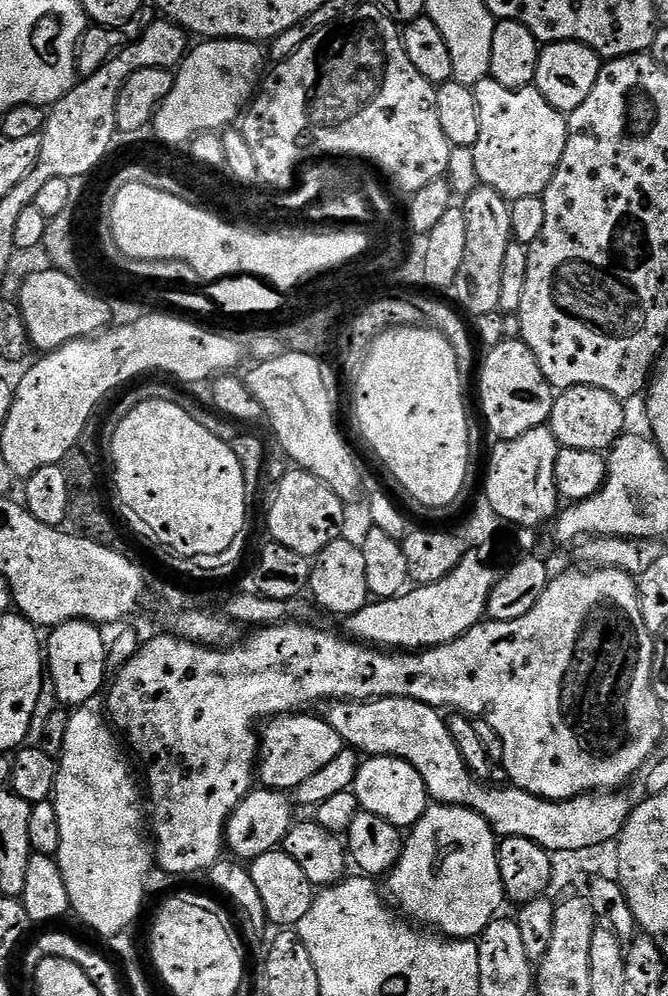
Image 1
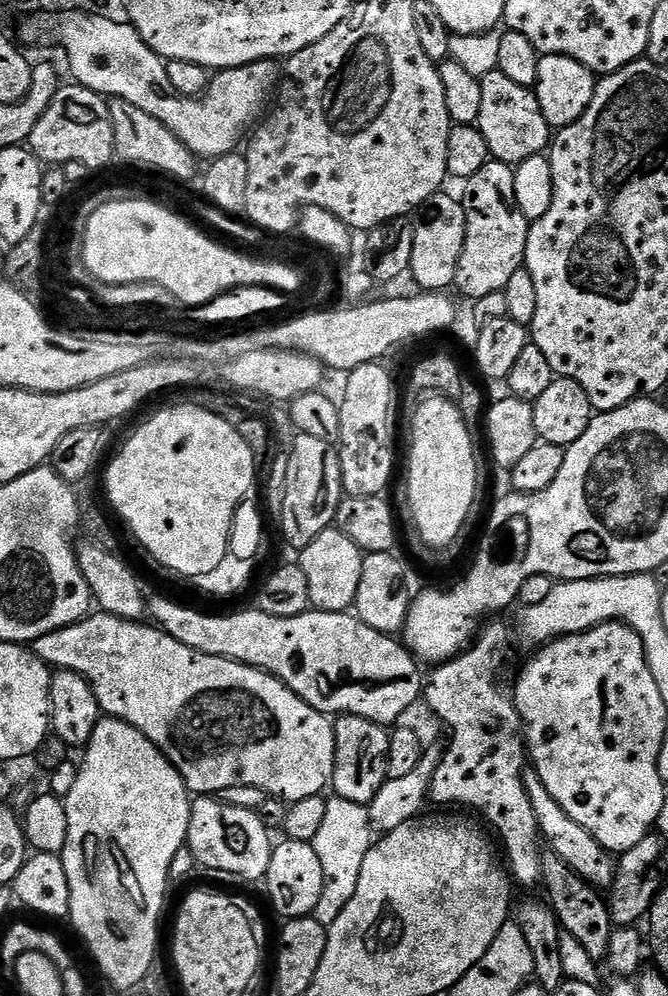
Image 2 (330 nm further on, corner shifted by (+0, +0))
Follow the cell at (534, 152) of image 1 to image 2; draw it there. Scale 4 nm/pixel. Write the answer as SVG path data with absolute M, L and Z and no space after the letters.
M498 70L480 77L480 85L482 110L478 110L475 127L479 128L482 138L486 138L491 159L515 166L526 162L526 158L541 155L549 147L554 132L548 127L542 106L538 106L535 91L518 86Z

